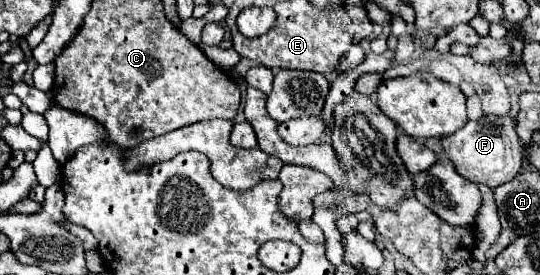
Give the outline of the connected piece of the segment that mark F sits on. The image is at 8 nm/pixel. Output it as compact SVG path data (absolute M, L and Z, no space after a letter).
M490 114L482 116L480 120L470 120L462 130L442 138L442 148L456 166L458 174L476 184L486 184L490 188L496 188L500 184L510 182L520 172L522 144L516 134L516 120L508 114L506 116Z

